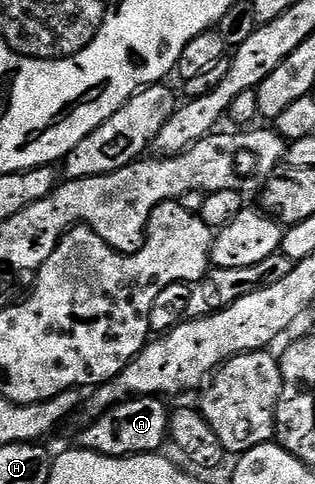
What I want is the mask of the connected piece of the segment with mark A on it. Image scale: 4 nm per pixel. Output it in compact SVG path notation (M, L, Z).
M132 396L115 405L109 412L90 421L87 429L79 436L78 447L88 452L98 452L101 456L141 456L155 454L169 440L167 427L171 412L159 396Z

